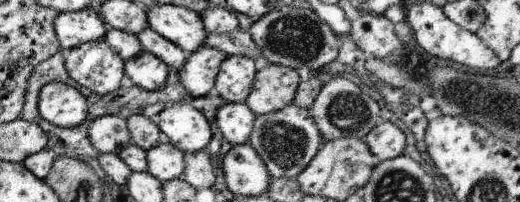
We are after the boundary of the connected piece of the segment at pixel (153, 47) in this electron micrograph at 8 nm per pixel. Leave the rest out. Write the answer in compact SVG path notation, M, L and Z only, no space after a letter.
M147 27L141 34L137 34L136 38L141 44L143 52L149 52L163 60L167 67L172 70L181 72L188 54L182 49L179 49L169 40L162 38L157 32L154 32L150 27Z

